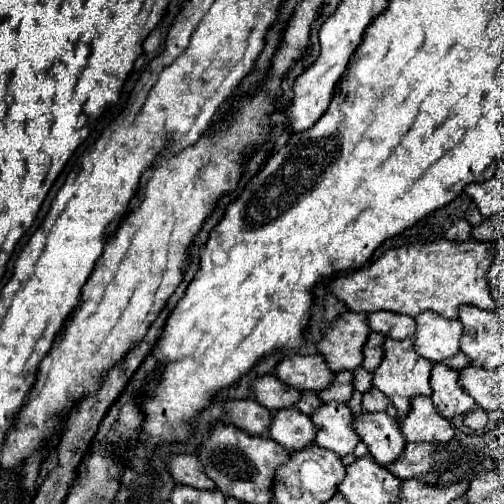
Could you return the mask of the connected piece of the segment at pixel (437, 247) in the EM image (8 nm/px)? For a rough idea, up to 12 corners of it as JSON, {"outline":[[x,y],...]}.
{"outline":[[436,240],[384,252],[330,290],[354,312],[498,308],[498,246]]}

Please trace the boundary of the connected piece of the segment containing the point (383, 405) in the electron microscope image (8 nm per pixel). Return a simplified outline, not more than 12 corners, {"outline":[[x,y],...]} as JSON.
{"outline":[[376,388],[364,394],[364,412],[396,414],[392,402]]}

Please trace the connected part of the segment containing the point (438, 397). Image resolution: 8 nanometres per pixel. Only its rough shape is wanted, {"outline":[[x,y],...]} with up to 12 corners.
{"outline":[[436,364],[430,386],[440,416],[452,420],[476,410],[458,382],[458,370]]}

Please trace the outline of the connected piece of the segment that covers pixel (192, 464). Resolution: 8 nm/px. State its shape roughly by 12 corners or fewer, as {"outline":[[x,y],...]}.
{"outline":[[194,454],[168,458],[168,470],[178,484],[216,490]]}

